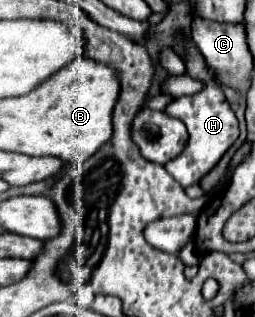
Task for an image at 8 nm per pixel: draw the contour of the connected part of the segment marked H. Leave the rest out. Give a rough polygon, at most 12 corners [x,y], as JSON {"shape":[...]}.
{"shape":[[193,42],[186,74],[206,82],[166,112],[188,144],[164,168],[198,184],[238,138],[238,120]]}

